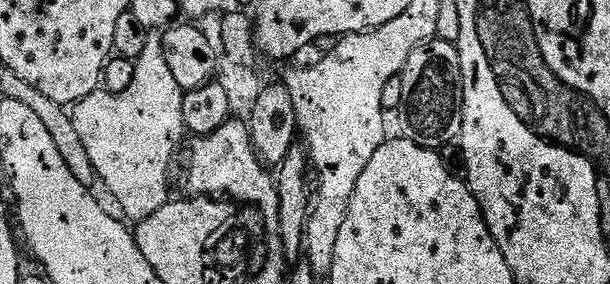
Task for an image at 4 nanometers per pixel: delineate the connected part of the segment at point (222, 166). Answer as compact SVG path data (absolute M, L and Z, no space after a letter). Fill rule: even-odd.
M235 118L227 120L220 130L189 141L186 152L186 188L191 197L229 198L242 206L255 208L263 221L274 222L278 218L278 186L271 169L259 160L250 141L249 127Z

